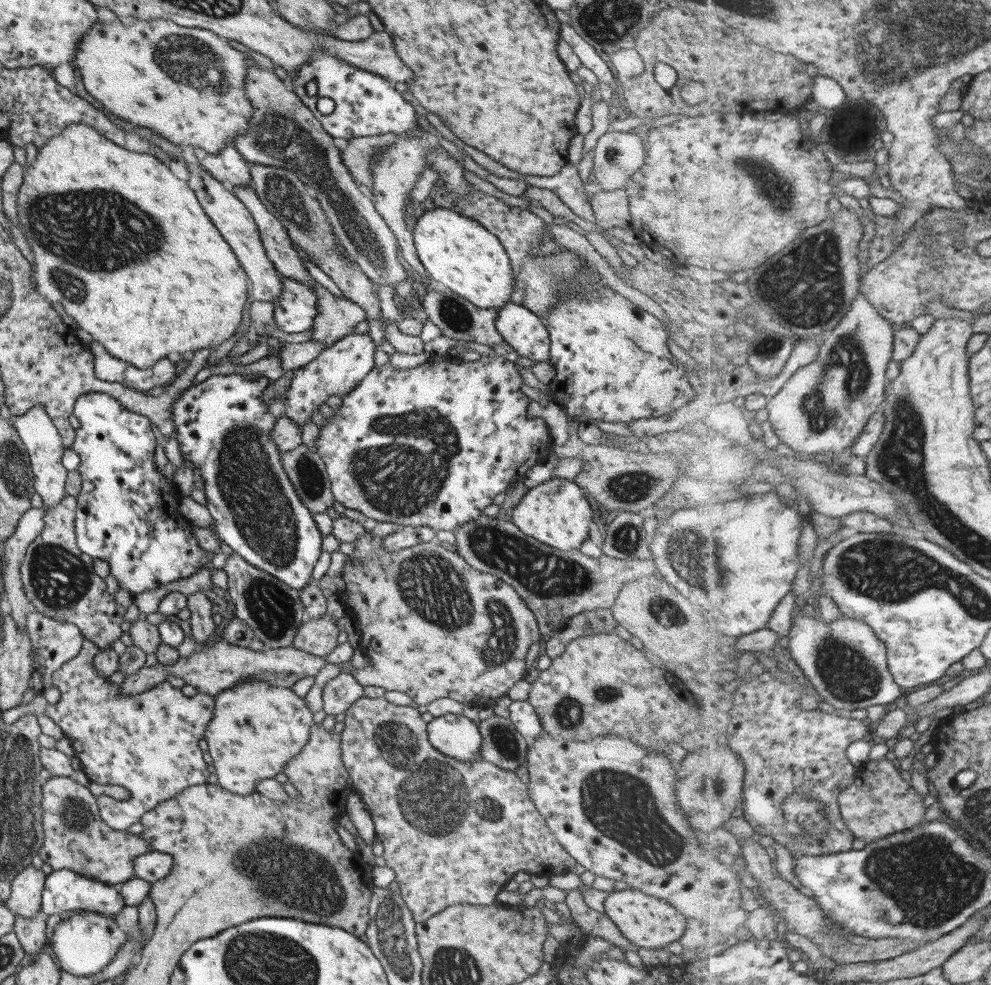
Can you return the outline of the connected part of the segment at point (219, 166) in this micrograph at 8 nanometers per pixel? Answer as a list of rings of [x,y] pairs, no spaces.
[[[228,142],[217,155],[194,148],[193,156],[199,162],[199,167],[231,192],[233,187],[250,186],[249,165],[239,156],[232,142]]]

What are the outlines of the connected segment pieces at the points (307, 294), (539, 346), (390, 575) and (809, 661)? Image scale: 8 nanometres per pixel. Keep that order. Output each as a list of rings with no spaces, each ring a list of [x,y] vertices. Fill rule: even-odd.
[[[280,276],[282,294],[273,301],[273,318],[283,332],[310,330],[313,315],[317,314],[317,296],[308,286]]]
[[[503,305],[496,310],[494,327],[518,356],[524,356],[534,362],[543,362],[548,358],[549,337],[542,320],[521,305]]]
[[[366,531],[357,540],[353,555],[347,555],[346,562],[341,569],[342,581],[345,589],[336,594],[338,601],[344,606],[345,615],[356,618],[355,626],[360,630],[358,650],[369,658],[369,665],[365,669],[351,669],[349,674],[361,686],[377,686],[385,691],[397,691],[407,694],[417,705],[428,705],[438,698],[450,698],[458,703],[485,704],[487,700],[500,698],[527,674],[525,655],[533,643],[542,641],[533,613],[521,600],[521,597],[506,582],[499,580],[492,574],[487,574],[471,568],[457,553],[446,550],[439,543],[423,542],[401,550],[384,550],[381,537]]]
[[[807,606],[797,613],[788,637],[792,659],[831,707],[850,712],[901,702],[902,687],[889,669],[888,647],[867,622],[840,614],[837,619],[827,623],[821,617],[819,620],[813,617]]]

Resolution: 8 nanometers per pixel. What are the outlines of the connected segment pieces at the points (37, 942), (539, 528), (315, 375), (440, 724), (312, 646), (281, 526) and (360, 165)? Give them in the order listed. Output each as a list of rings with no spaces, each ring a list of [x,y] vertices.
[[[38,910],[31,918],[16,916],[12,931],[17,937],[20,947],[26,952],[26,963],[30,964],[41,950],[46,949],[45,919],[46,914]]]
[[[550,478],[543,481],[528,491],[520,498],[520,501],[511,511],[511,522],[517,526],[522,534],[551,546],[557,550],[573,550],[579,548],[581,543],[589,536],[589,524],[593,520],[596,507],[573,481],[563,478]]]
[[[356,332],[325,347],[309,364],[300,366],[292,372],[292,380],[289,380],[285,397],[281,402],[283,405],[281,415],[302,427],[329,396],[342,398],[375,366],[373,355],[377,348],[367,333]]]
[[[445,714],[426,724],[429,744],[441,754],[461,762],[480,759],[481,737],[478,727],[467,718]]]
[[[326,613],[319,618],[309,619],[299,625],[291,646],[295,650],[324,658],[337,645],[336,637],[339,633],[339,625],[340,621],[336,622]]]
[[[237,373],[211,375],[187,387],[170,408],[173,437],[184,460],[195,465],[204,480],[205,506],[213,518],[214,531],[224,546],[230,546],[247,564],[263,570],[284,582],[289,588],[301,590],[312,581],[311,570],[322,551],[322,534],[315,526],[312,513],[297,498],[280,463],[280,452],[270,439],[270,428],[276,418],[261,400],[261,391],[269,380],[258,374],[243,377]]]
[[[385,133],[377,136],[355,137],[343,141],[340,145],[340,158],[355,183],[370,197],[373,189],[371,170],[369,165],[373,157],[378,155],[386,144],[391,144],[396,139],[393,133]]]

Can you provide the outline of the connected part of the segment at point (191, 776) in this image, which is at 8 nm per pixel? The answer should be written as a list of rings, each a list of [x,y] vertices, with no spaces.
[[[83,639],[77,656],[53,672],[51,684],[59,690],[60,698],[53,705],[45,706],[43,715],[49,717],[67,737],[80,762],[81,770],[87,780],[103,786],[123,786],[129,797],[116,800],[106,795],[96,797],[101,820],[113,830],[125,831],[135,824],[140,816],[155,808],[160,802],[177,797],[183,789],[206,783],[209,776],[207,764],[201,759],[197,742],[203,736],[209,720],[213,720],[213,697],[205,693],[196,693],[187,698],[180,690],[167,682],[146,690],[134,697],[125,697],[118,692],[117,685],[111,685],[107,676],[99,676],[93,669],[93,656],[98,650],[93,643]]]

